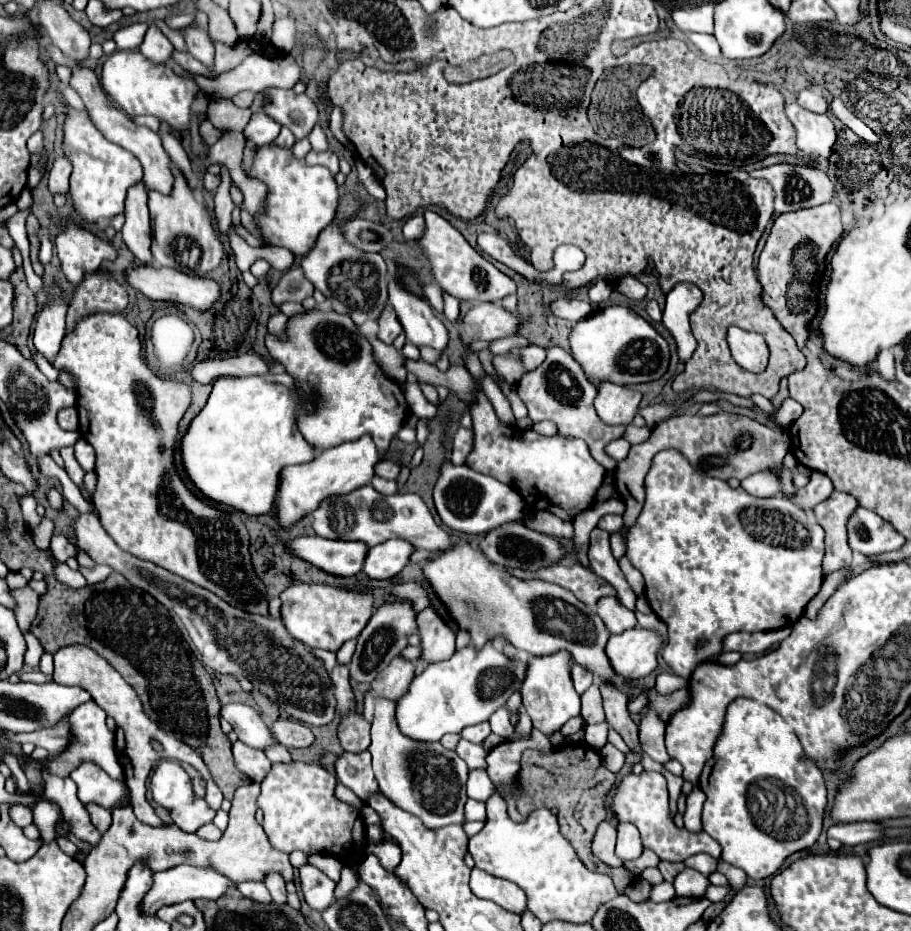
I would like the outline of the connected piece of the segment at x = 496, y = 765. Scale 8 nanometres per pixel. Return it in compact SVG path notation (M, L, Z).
M533 729L529 739L503 741L487 754L487 774L497 790L513 788L513 778L519 772L519 760L526 749L551 750L549 738Z

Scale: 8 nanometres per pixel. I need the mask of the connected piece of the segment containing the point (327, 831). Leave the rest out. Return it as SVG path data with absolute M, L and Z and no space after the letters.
M275 762L271 770L260 784L261 792L257 798L257 806L263 810L263 830L269 836L269 842L273 848L281 852L295 852L301 850L303 854L333 854L343 864L357 864L361 862L365 852L365 822L361 818L361 812L339 798L335 798L335 786L337 780L333 774L323 770L321 766L307 764L307 762L289 762L279 764Z

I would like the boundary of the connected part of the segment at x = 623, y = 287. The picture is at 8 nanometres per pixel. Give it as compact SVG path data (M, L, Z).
M623 276L621 280L615 282L615 288L619 292L623 292L627 298L631 300L643 300L647 296L648 288L645 284L641 284L637 278L633 276Z

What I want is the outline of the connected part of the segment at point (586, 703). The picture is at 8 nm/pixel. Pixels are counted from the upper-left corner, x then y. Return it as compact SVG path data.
M595 684L581 695L581 715L587 720L587 724L605 722L601 694L599 694L599 688Z

